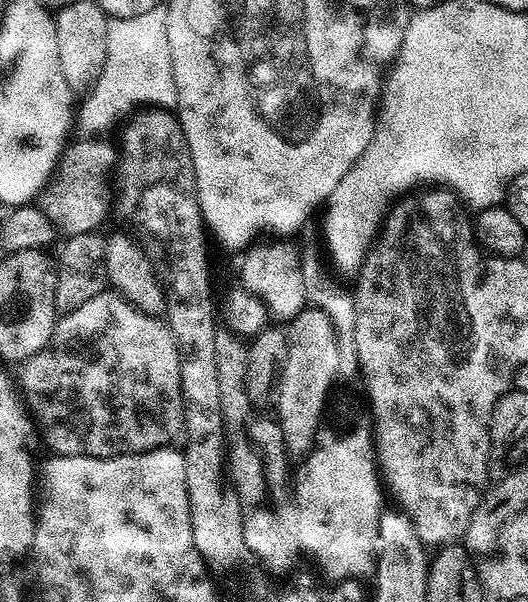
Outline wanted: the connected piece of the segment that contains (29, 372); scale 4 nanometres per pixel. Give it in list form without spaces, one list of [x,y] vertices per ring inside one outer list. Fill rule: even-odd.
[[[105,289],[98,297],[90,297],[90,301],[86,301],[86,305],[78,305],[78,309],[74,309],[70,313],[60,315],[56,320],[56,327],[52,331],[52,336],[47,347],[43,347],[38,353],[34,353],[29,359],[25,359],[19,364],[20,379],[18,375],[18,387],[22,392],[22,398],[30,410],[31,416],[38,422],[38,427],[44,430],[44,443],[49,447],[50,452],[56,455],[89,455],[90,457],[114,457],[115,455],[132,455],[135,451],[153,451],[156,447],[167,447],[173,442],[172,438],[176,434],[184,431],[184,394],[182,393],[182,377],[180,376],[180,350],[176,344],[174,333],[168,328],[167,322],[163,318],[155,315],[147,315],[142,313],[134,305],[130,305],[122,296],[116,294],[115,290]]]

